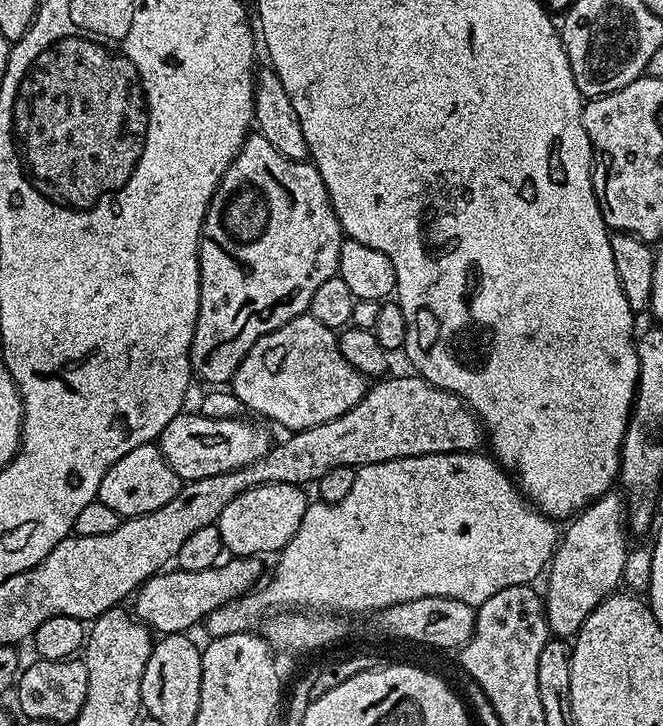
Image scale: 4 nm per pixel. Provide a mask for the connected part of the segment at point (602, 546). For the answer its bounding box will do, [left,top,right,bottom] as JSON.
[542,490,630,638]

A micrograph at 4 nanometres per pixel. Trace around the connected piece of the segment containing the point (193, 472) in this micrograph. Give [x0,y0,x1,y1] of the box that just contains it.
[158,414,274,481]

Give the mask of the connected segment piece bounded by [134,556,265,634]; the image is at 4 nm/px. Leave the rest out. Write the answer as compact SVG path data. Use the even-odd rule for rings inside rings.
M232 556L228 558L228 561L226 560L206 570L193 572L161 570L157 572L145 584L140 585L134 593L136 619L160 634L187 633L192 630L188 628L205 621L216 607L239 596L249 595L261 583L260 575L264 572L265 561L258 556Z

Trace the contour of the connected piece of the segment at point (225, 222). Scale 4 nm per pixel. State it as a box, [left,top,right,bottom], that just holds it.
[192,134,346,386]

